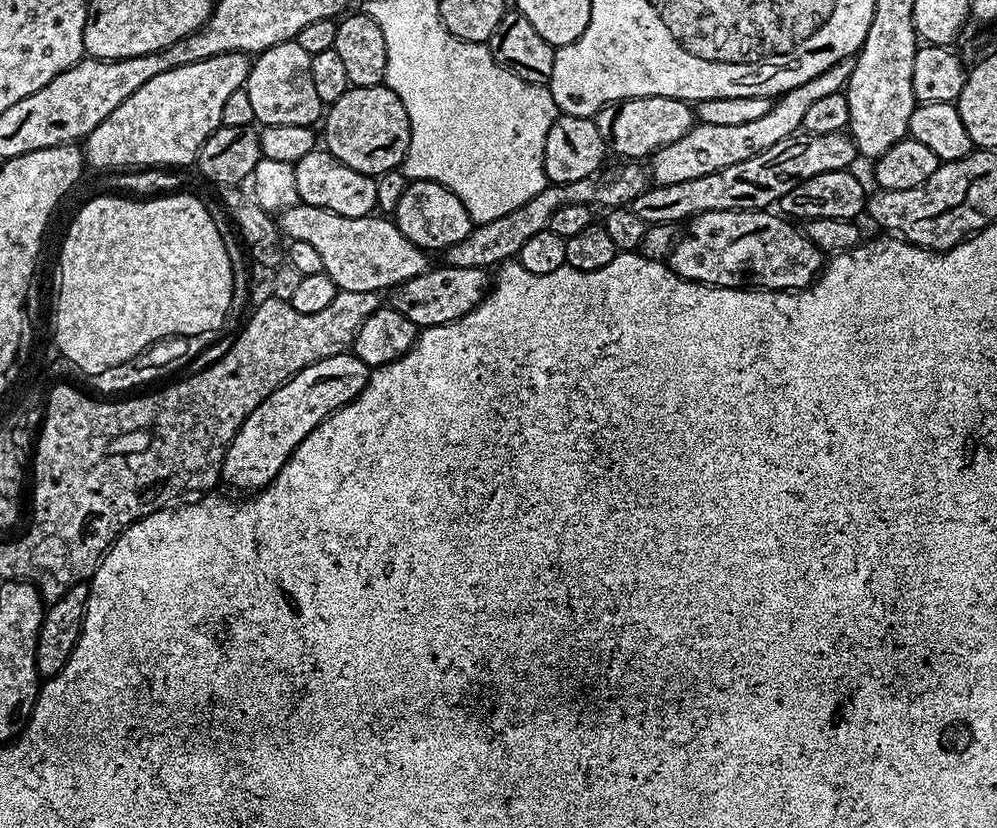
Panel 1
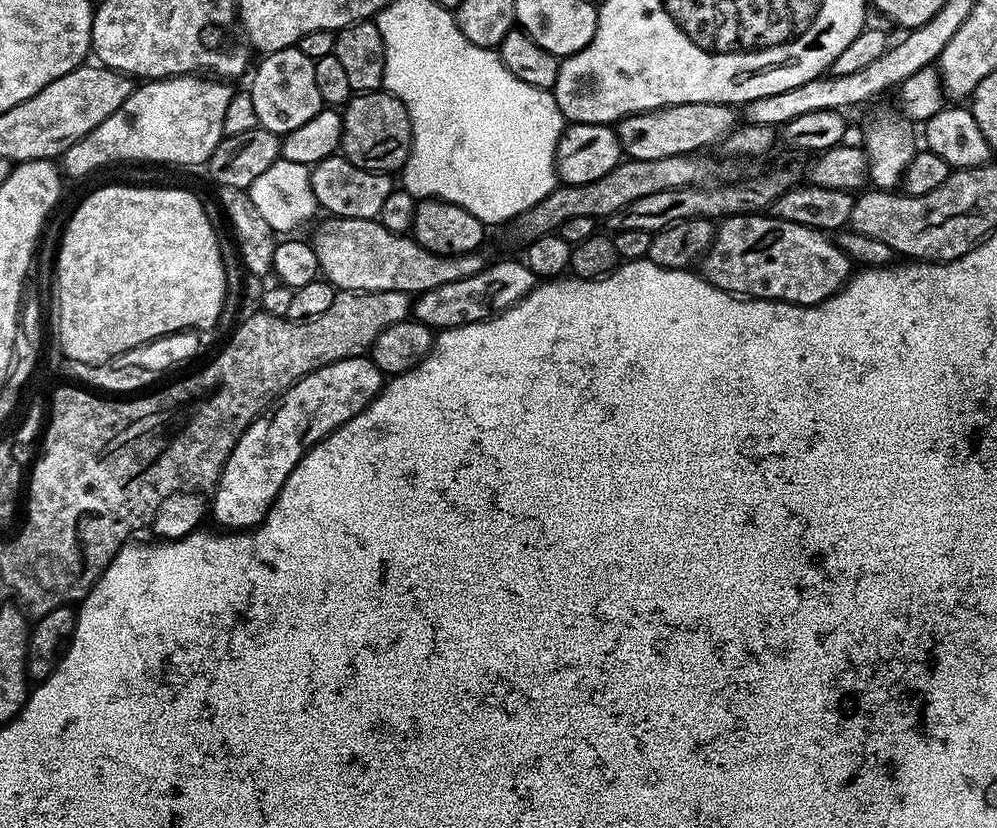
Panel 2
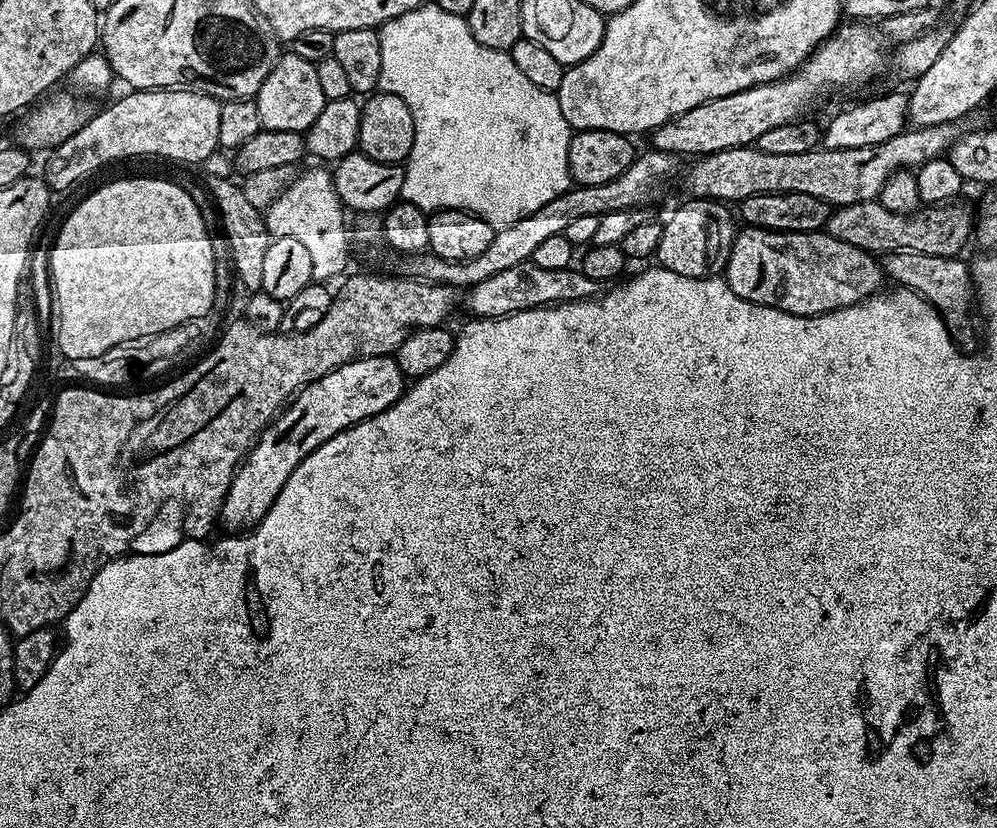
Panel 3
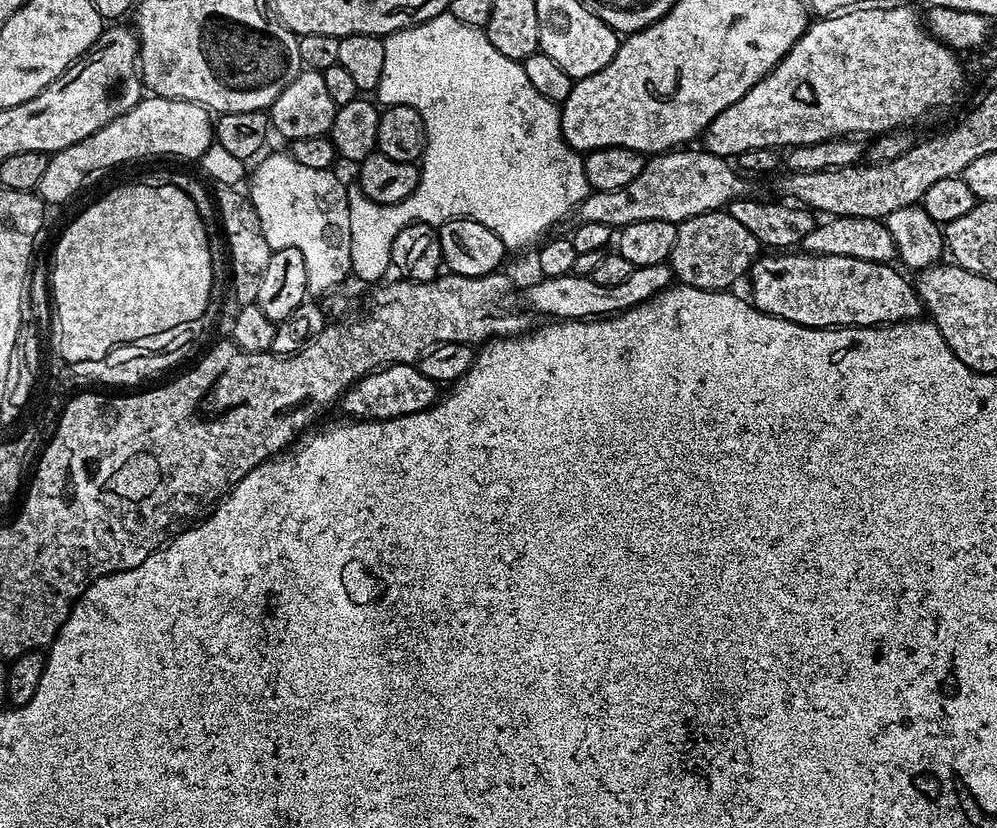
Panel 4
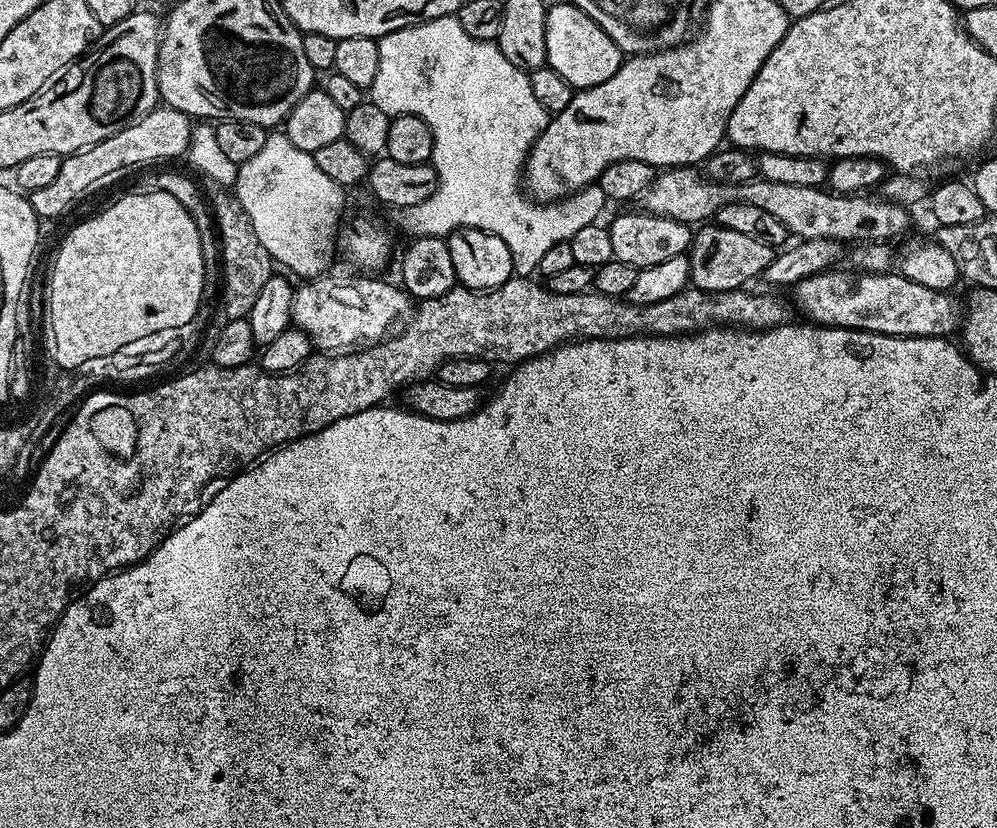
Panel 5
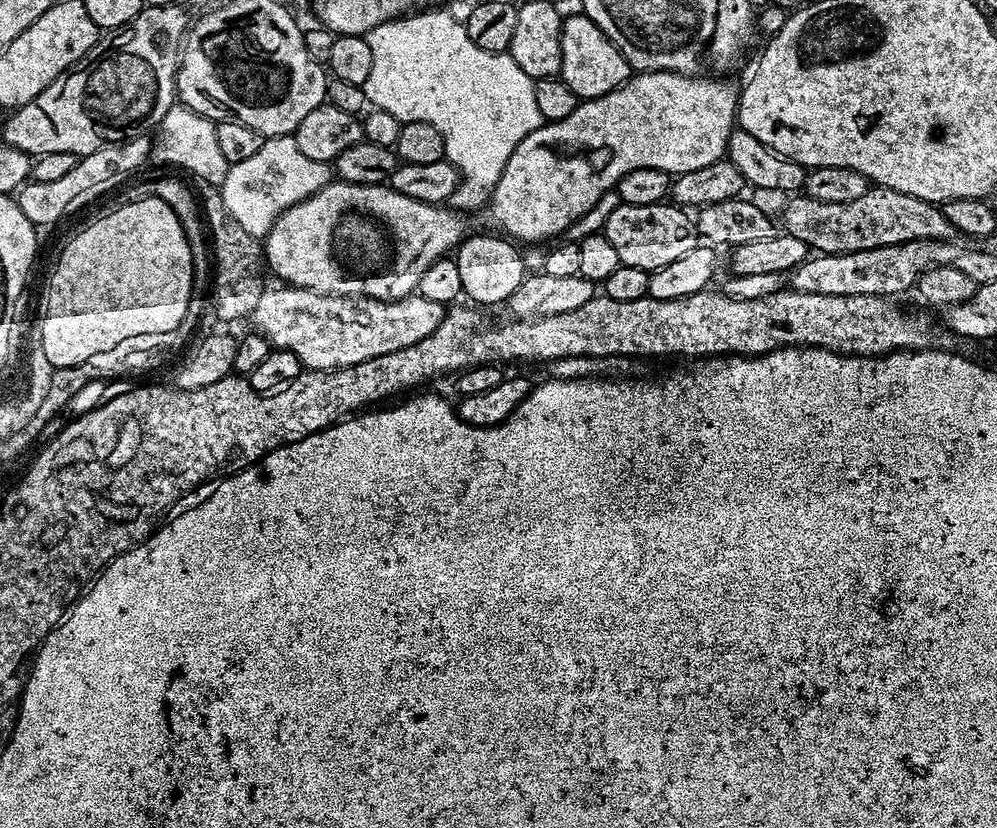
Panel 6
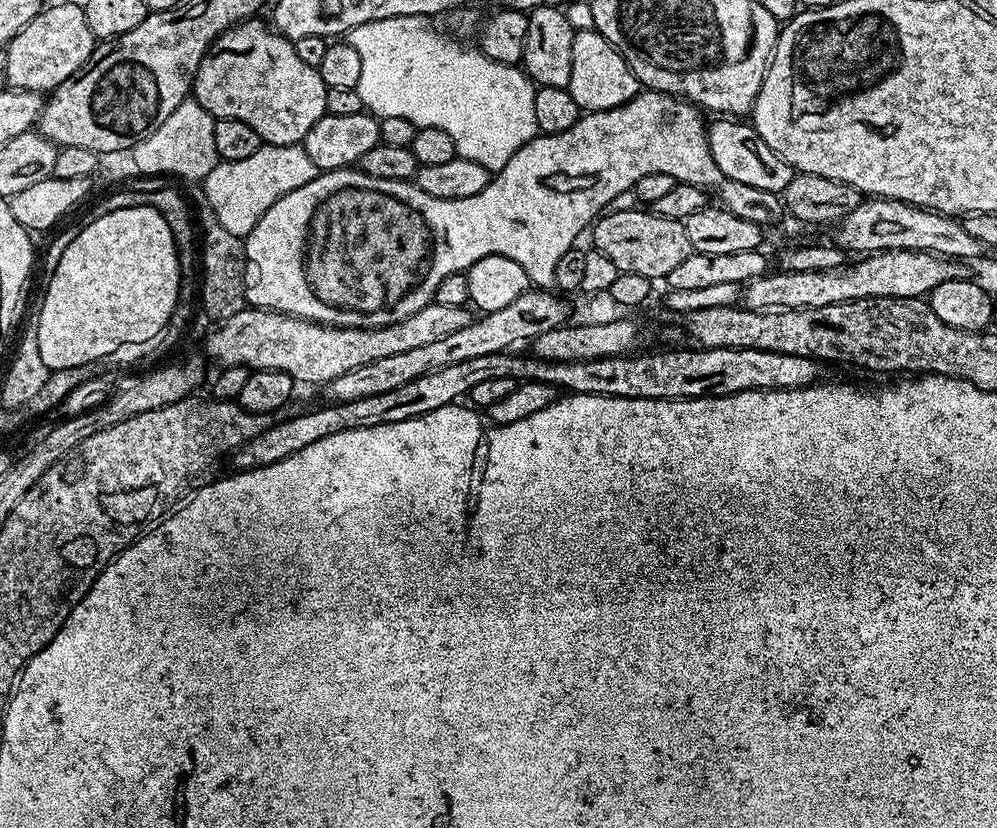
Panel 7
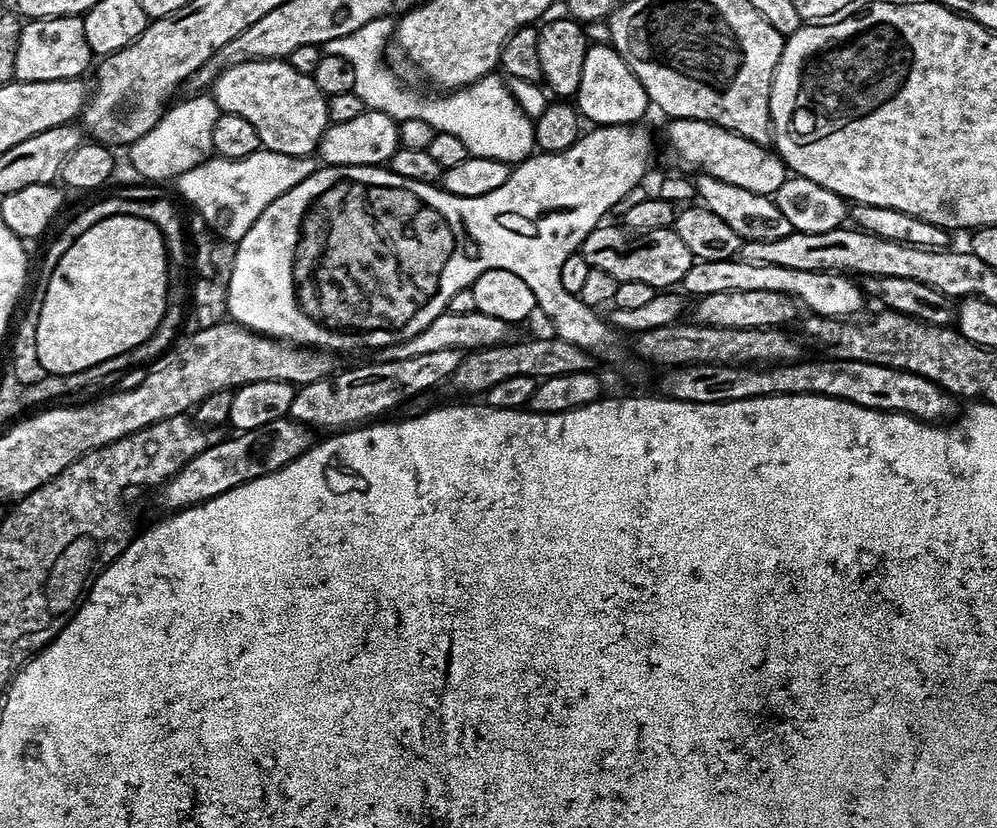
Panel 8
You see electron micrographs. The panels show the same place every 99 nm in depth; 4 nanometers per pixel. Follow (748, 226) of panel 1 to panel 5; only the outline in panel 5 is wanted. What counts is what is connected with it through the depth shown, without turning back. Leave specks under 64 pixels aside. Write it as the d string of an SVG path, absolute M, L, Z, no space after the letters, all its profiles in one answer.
M830 268L799 280L794 285L795 307L805 312L811 323L823 327L850 328L887 336L949 337L962 322L962 304L951 293L931 290L911 282L899 272L853 272Z

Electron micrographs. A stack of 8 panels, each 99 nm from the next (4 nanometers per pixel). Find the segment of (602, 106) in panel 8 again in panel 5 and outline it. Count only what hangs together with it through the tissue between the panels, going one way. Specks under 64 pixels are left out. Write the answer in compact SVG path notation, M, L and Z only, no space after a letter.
M574 2L551 5L546 14L547 67L553 68L574 90L598 86L617 72L622 63L620 47Z

